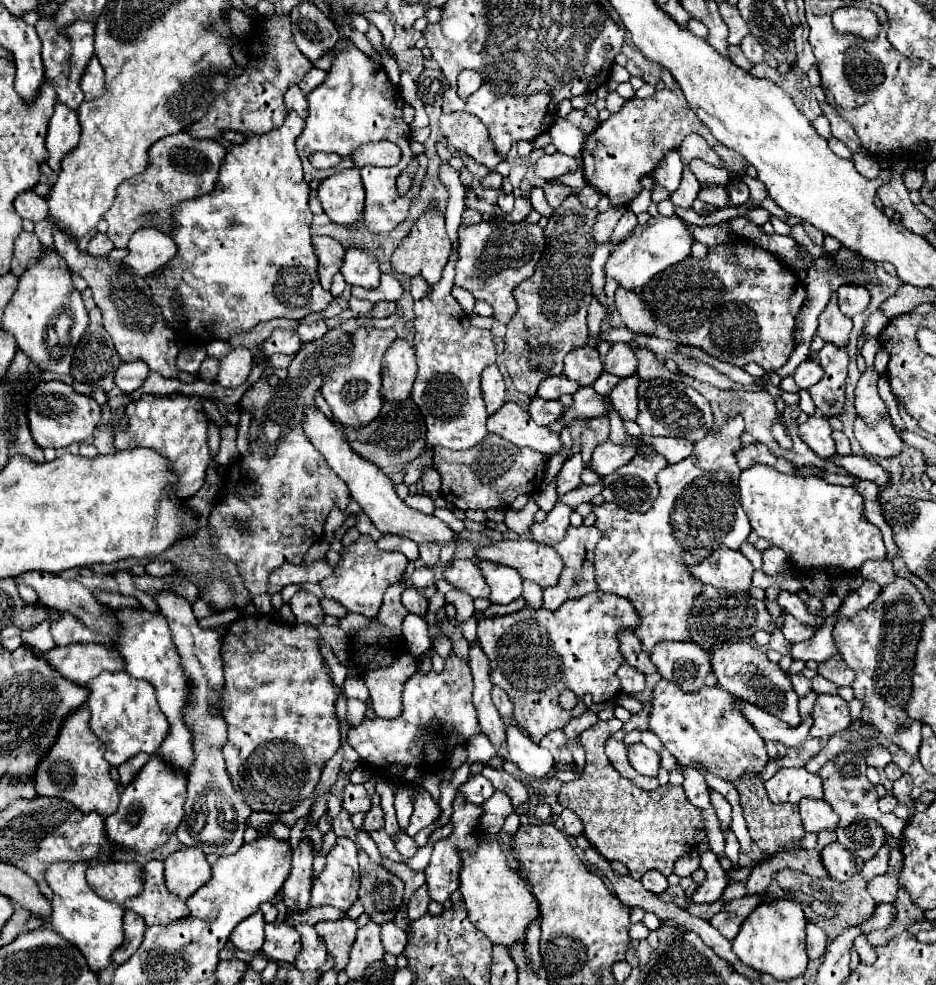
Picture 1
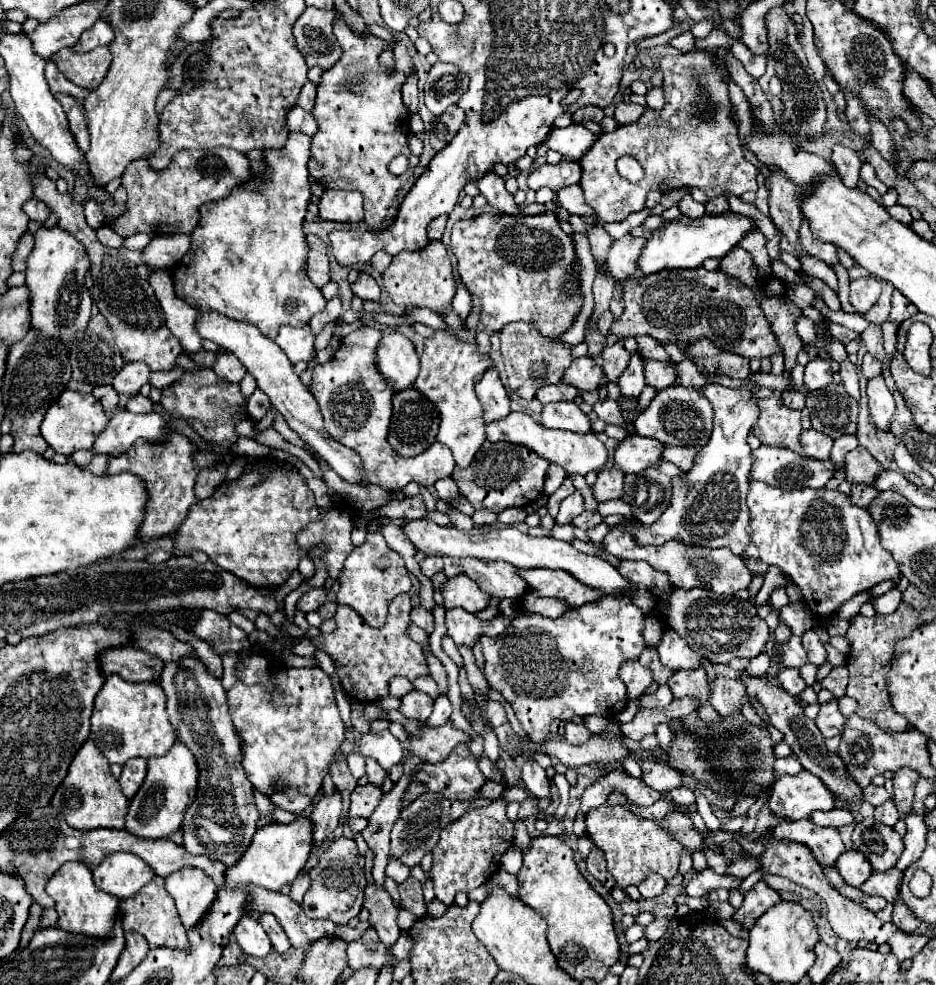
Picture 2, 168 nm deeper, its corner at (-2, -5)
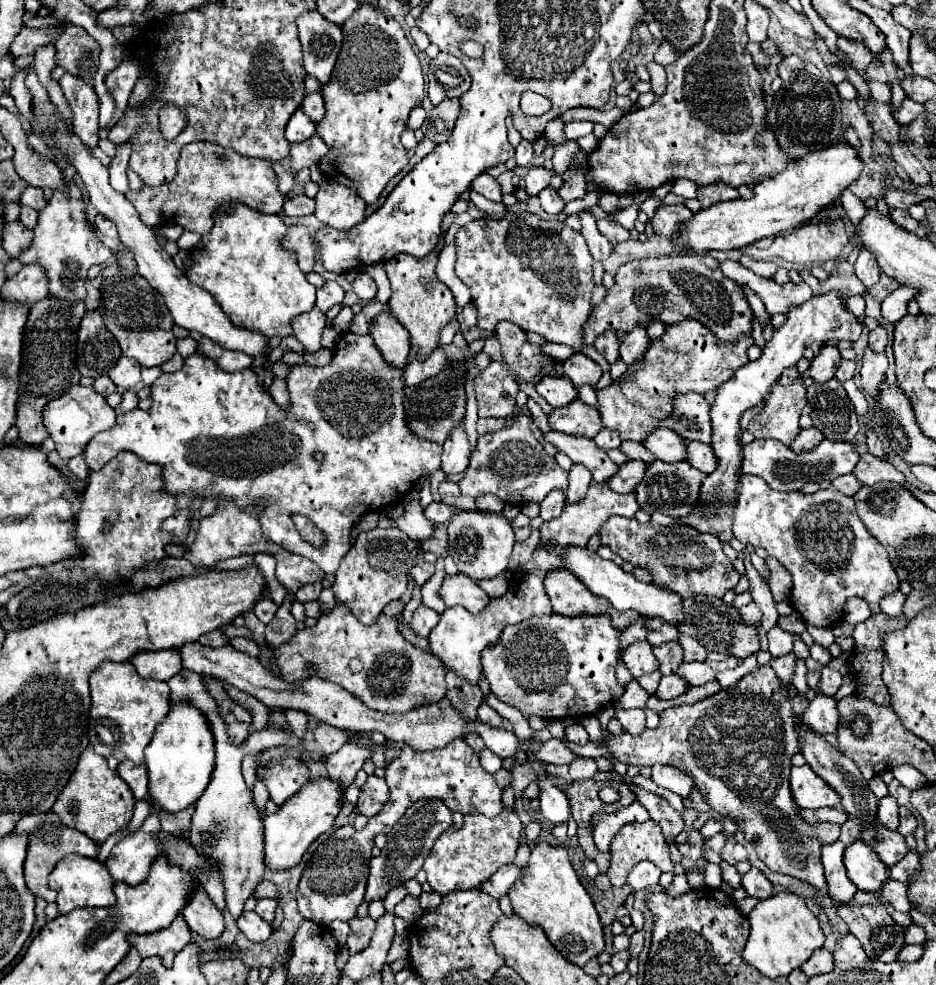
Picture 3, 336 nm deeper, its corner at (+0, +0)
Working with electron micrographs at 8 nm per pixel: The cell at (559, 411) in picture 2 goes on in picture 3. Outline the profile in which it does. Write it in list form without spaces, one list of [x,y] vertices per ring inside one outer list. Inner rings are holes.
[[[575,399],[569,405],[555,407],[549,415],[549,425],[555,431],[563,431],[569,435],[583,435],[583,437],[595,437],[599,429],[603,427],[599,411],[595,407],[589,407]]]

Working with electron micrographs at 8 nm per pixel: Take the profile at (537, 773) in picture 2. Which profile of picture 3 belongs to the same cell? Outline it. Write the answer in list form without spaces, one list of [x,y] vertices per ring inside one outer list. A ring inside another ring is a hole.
[[[545,773],[537,775],[541,813],[551,823],[565,823],[569,819],[569,801],[561,789],[557,789]]]

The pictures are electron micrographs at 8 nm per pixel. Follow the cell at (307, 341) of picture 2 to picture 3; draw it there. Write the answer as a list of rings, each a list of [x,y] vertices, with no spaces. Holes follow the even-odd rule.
[[[319,309],[303,313],[291,321],[293,337],[303,345],[303,353],[315,353],[321,349],[321,331],[327,325],[325,315]]]

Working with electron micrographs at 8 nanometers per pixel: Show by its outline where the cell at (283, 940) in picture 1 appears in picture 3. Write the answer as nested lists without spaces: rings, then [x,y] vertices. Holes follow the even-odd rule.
[[[257,899],[255,913],[261,919],[265,919],[267,923],[273,923],[273,919],[275,919],[275,907],[277,907],[277,899]]]

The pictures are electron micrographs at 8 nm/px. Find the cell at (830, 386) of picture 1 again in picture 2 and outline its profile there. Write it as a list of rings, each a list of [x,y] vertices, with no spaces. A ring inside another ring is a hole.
[[[835,374],[833,382],[823,390],[809,392],[805,408],[817,432],[823,432],[831,438],[857,432],[859,406],[845,392],[839,374]]]

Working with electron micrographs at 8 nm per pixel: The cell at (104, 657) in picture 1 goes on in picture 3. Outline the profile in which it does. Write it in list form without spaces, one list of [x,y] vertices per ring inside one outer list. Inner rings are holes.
[[[163,649],[163,651],[139,651],[135,653],[129,663],[141,677],[169,681],[175,673],[183,669],[181,657],[177,649]]]

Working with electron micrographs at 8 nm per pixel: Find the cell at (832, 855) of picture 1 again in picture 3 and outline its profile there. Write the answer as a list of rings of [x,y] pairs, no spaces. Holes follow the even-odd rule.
[[[855,841],[845,849],[845,867],[847,877],[857,885],[861,891],[879,891],[881,885],[887,881],[887,869],[877,861],[877,853],[865,847],[863,841]]]

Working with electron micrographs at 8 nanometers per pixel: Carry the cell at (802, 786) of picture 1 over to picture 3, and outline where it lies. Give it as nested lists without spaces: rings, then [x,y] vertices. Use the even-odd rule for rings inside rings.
[[[809,765],[791,767],[791,795],[799,807],[819,809],[819,807],[839,807],[841,797],[813,773]]]

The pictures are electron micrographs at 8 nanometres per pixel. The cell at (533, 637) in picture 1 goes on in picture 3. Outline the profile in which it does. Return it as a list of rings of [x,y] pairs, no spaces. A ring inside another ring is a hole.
[[[551,613],[551,615],[543,615],[543,617],[533,617],[527,621],[521,621],[517,625],[509,625],[503,629],[499,643],[485,649],[483,651],[483,675],[487,677],[491,691],[507,705],[519,709],[523,713],[523,717],[543,717],[543,719],[565,719],[565,717],[583,717],[583,715],[595,715],[599,709],[605,709],[607,705],[619,701],[619,697],[625,693],[625,687],[617,681],[617,657],[619,657],[619,637],[621,637],[621,629],[615,629],[611,623],[609,615],[577,615],[577,617],[567,617],[567,615],[559,615],[559,613]]]

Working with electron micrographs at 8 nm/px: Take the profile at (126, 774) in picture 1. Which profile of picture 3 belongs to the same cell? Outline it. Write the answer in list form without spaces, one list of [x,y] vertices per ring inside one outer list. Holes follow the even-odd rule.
[[[123,761],[117,767],[119,777],[129,785],[129,789],[133,791],[135,799],[145,799],[145,789],[147,789],[147,769],[145,765],[137,765],[133,761]]]

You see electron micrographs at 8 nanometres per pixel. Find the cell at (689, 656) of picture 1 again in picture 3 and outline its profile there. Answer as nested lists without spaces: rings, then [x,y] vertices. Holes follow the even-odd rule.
[[[651,619],[647,623],[647,641],[651,645],[663,645],[663,643],[669,643],[669,641],[677,641],[679,639],[679,631],[675,625],[669,625],[669,623],[663,623],[661,619]]]

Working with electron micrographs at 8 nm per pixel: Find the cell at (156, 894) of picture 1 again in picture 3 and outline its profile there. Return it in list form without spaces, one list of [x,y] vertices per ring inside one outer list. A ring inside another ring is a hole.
[[[181,915],[167,929],[159,929],[147,935],[137,935],[137,933],[129,935],[129,943],[139,949],[143,959],[159,955],[165,961],[165,965],[173,965],[175,955],[189,943],[189,939],[191,931]]]

